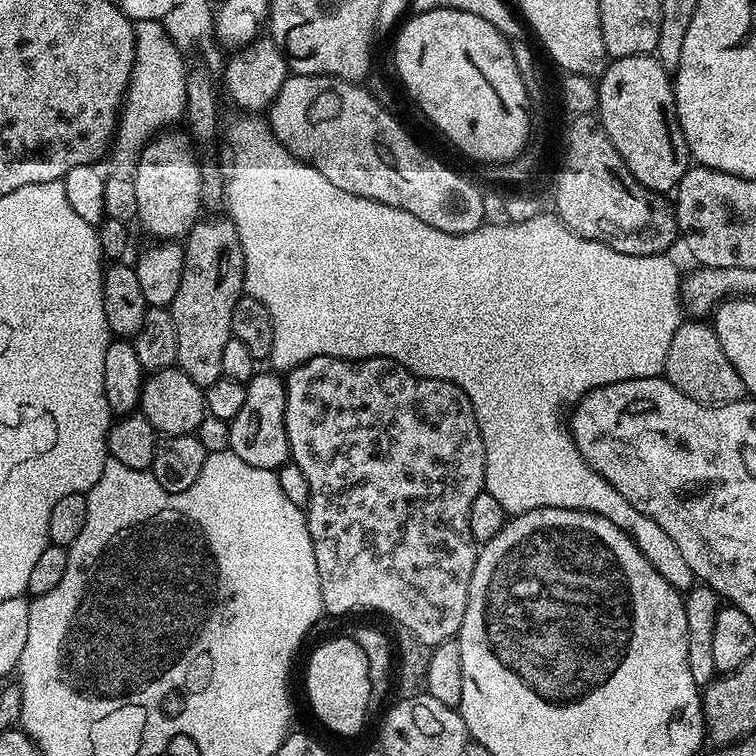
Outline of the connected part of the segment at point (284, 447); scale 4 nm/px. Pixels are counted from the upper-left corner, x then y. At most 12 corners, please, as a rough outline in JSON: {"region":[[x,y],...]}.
{"region":[[257,371],[230,450],[276,472],[290,460],[284,380]]}

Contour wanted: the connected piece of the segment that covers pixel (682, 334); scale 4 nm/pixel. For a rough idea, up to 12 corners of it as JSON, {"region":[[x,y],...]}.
{"region":[[685,319],[662,375],[703,404],[746,394],[711,323]]}

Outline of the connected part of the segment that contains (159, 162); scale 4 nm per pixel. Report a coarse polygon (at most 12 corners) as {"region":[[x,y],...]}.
{"region":[[165,130],[135,161],[136,220],[183,241],[202,216],[198,152]]}

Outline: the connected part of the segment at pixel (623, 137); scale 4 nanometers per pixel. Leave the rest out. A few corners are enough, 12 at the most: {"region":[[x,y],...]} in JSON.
{"region":[[655,55],[613,59],[598,119],[652,192],[690,167],[673,77]]}

